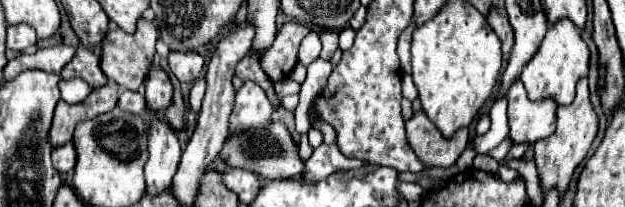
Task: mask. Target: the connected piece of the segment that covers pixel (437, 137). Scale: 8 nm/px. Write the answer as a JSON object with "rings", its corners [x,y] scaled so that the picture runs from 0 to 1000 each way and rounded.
{"rings":[[[677,527],[648,585],[648,623],[654,700],[683,807],[722,807],[750,691],[747,614],[731,623],[728,652],[715,671],[706,652],[706,633],[699,633]]]}

